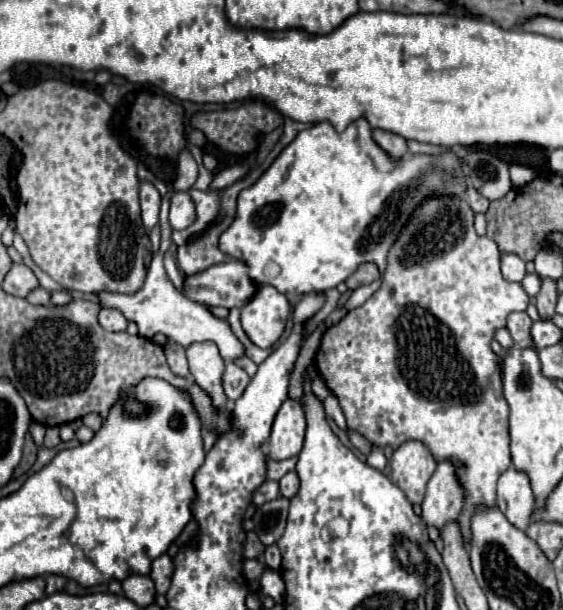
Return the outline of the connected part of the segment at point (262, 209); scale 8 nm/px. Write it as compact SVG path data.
M359 118L355 122L351 122L343 132L335 132L335 128L329 122L317 122L311 128L303 130L297 134L297 138L275 158L275 162L261 174L261 178L239 192L237 198L237 214L231 222L231 226L227 230L221 232L219 236L219 250L235 260L241 260L247 264L249 268L249 276L251 280L261 286L261 284L271 284L275 286L281 294L285 296L301 296L307 292L321 292L321 290L329 290L335 288L339 282L345 282L347 276L351 276L355 272L355 268L363 262L375 262L379 266L379 270L383 270L385 266L385 256L387 256L387 246L391 246L391 242L395 240L395 228L399 232L399 228L405 224L407 216L411 214L411 210L421 202L421 198L429 196L429 194L455 194L455 196L463 196L465 194L465 186L467 186L467 178L461 172L461 164L453 154L443 154L443 156L411 156L411 158L403 158L399 162L393 162L391 158L387 158L387 154L373 142L371 138L371 126L367 124L365 118Z

